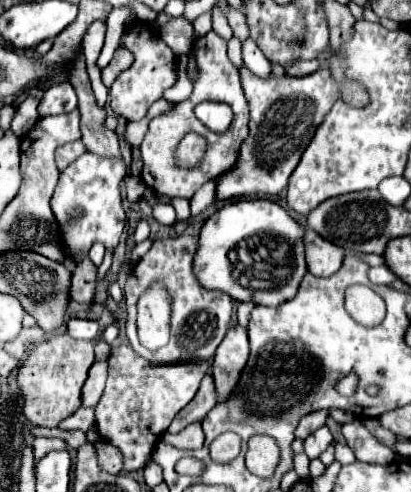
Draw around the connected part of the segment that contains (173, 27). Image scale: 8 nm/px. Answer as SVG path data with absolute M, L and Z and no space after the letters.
M183 17L173 19L161 29L161 39L175 51L175 55L187 55L193 47L193 25Z

